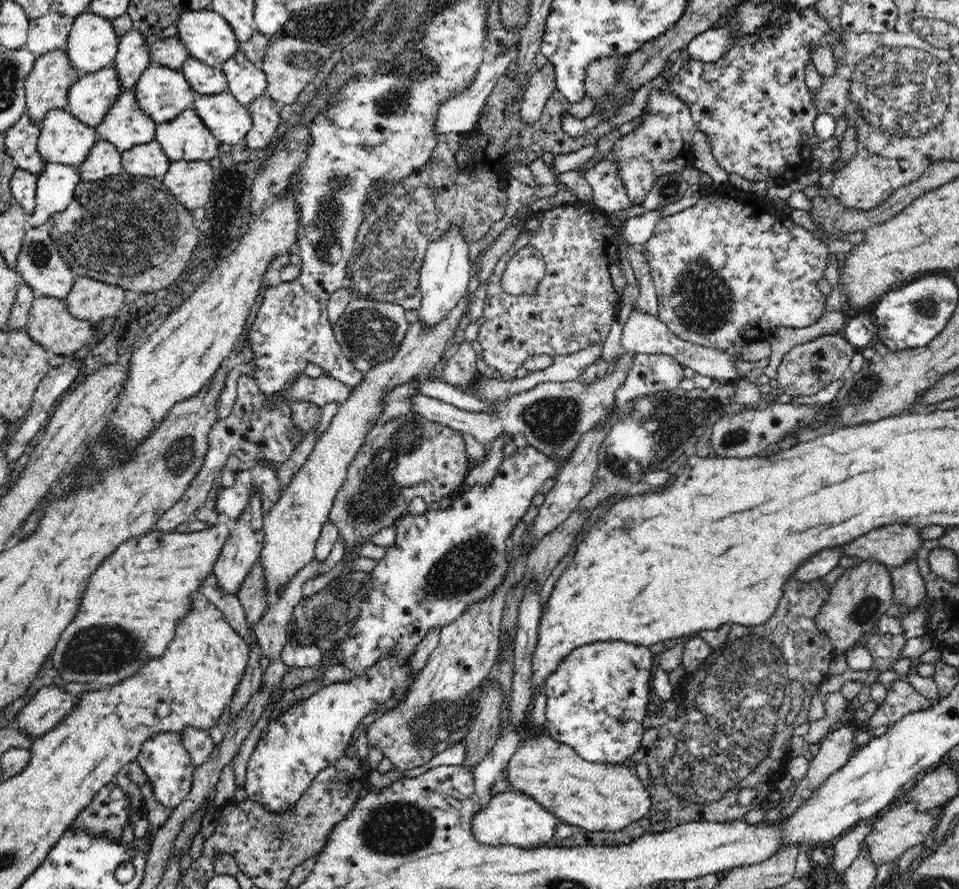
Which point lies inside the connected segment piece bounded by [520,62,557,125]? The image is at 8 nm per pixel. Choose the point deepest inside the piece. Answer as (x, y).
(542, 84)

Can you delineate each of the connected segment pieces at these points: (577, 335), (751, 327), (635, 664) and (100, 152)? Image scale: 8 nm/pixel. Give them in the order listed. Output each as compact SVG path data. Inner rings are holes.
M592 202L562 205L554 210L535 213L526 219L520 228L521 233L510 249L499 258L487 286L483 304L484 322L479 326L477 341L482 347L485 363L497 370L504 381L516 379L516 369L522 367L530 356L536 354L569 355L580 352L592 344L607 343L608 333L615 323L622 294L627 284L619 262L617 227L608 220ZM534 247L543 256L546 272L534 294L512 295L502 292L501 276L506 270L508 261L518 250Z
M729 180L724 183L717 184L713 182L710 185L700 186L699 193L700 199L695 206L686 208L686 210L677 214L672 214L672 216L661 218L648 242L642 245L643 253L646 255L646 261L648 261L648 268L652 271L654 287L656 287L659 306L657 317L668 326L668 330L678 335L681 340L697 346L730 351L737 343L742 341L768 340L768 337L772 336L773 328L777 326L806 328L824 315L826 297L818 289L818 281L824 276L828 255L830 254L824 241L817 239L814 233L804 229L804 227L796 226L790 220L789 214L777 211L773 204L757 198L750 191L735 189Z
M623 640L600 641L574 649L561 661L556 672L548 676L543 687L547 696L546 734L552 740L572 747L588 762L632 766L630 758L638 752L640 740L646 730L644 718L650 715L653 709L650 692L653 691L652 680L656 663L657 659L650 651L650 647Z
M99 140L88 152L86 160L78 166L80 180L100 180L107 176L114 176L124 171L121 152L107 141Z

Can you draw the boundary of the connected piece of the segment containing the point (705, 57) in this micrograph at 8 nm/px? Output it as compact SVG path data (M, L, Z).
M730 27L708 29L706 32L694 36L686 48L689 56L694 60L713 64L726 56L726 52L736 44L739 37L734 31L730 31Z

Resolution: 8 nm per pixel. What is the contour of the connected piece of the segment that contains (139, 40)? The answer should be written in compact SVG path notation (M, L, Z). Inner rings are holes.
M132 29L119 37L118 52L114 58L114 68L117 69L119 82L123 91L134 88L140 76L152 64L150 47L144 35Z

